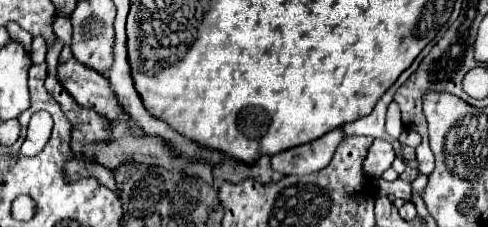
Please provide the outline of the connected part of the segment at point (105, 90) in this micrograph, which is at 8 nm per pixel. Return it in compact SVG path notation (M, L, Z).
M64 47L60 53L58 79L82 107L94 109L106 115L110 121L116 121L120 115L128 115L124 105L120 105L116 93L112 91L108 77L78 63L70 47Z

